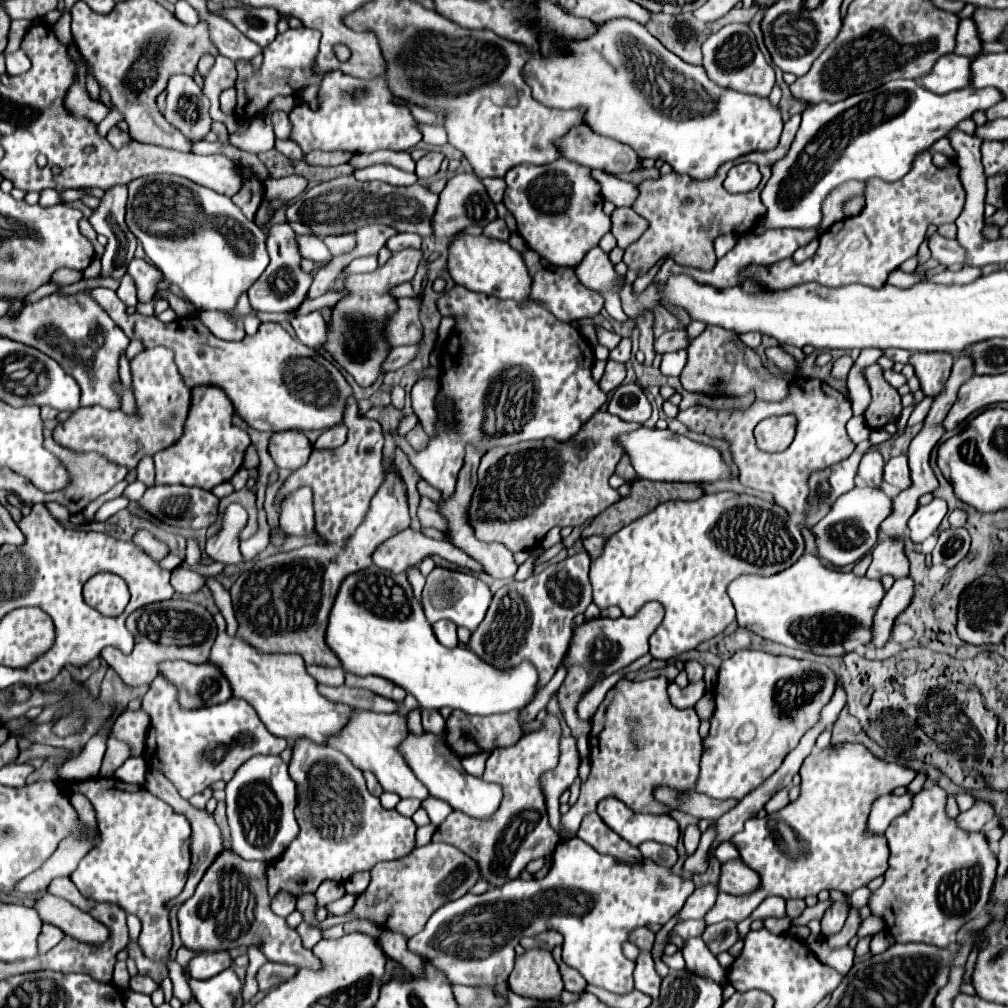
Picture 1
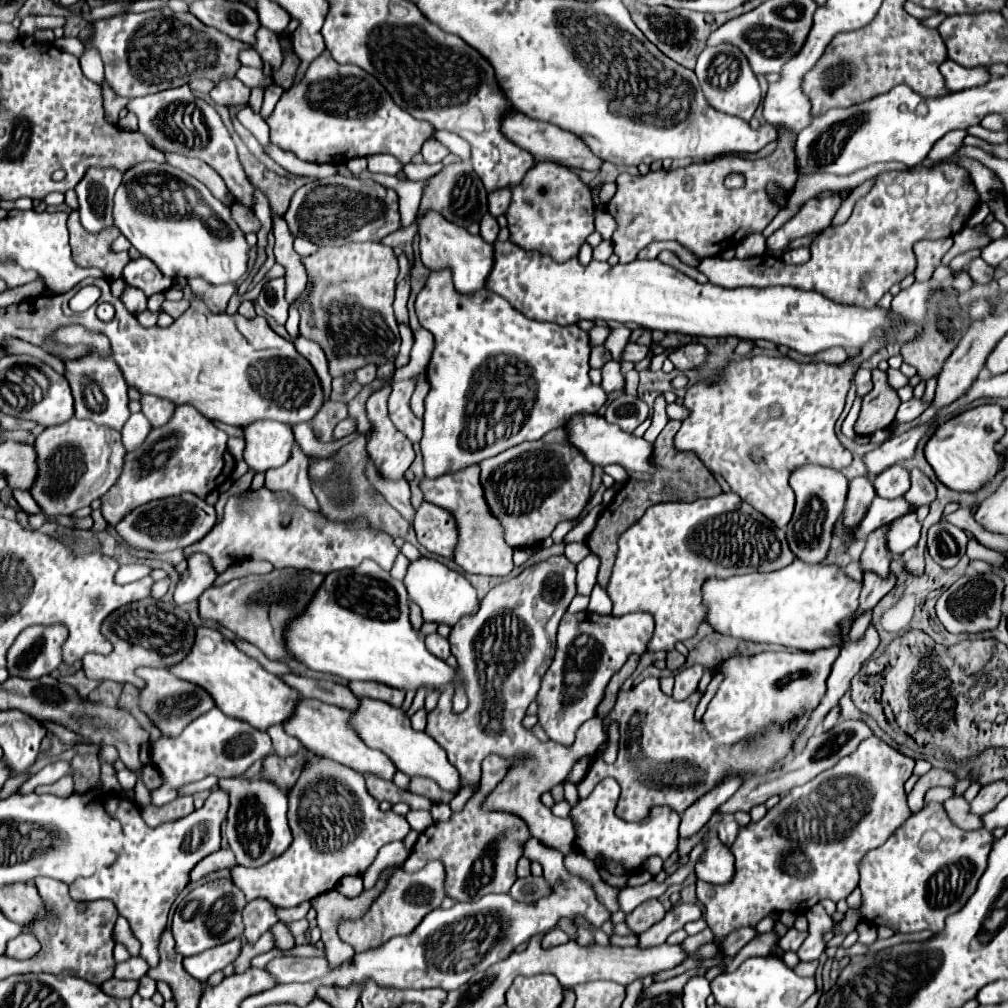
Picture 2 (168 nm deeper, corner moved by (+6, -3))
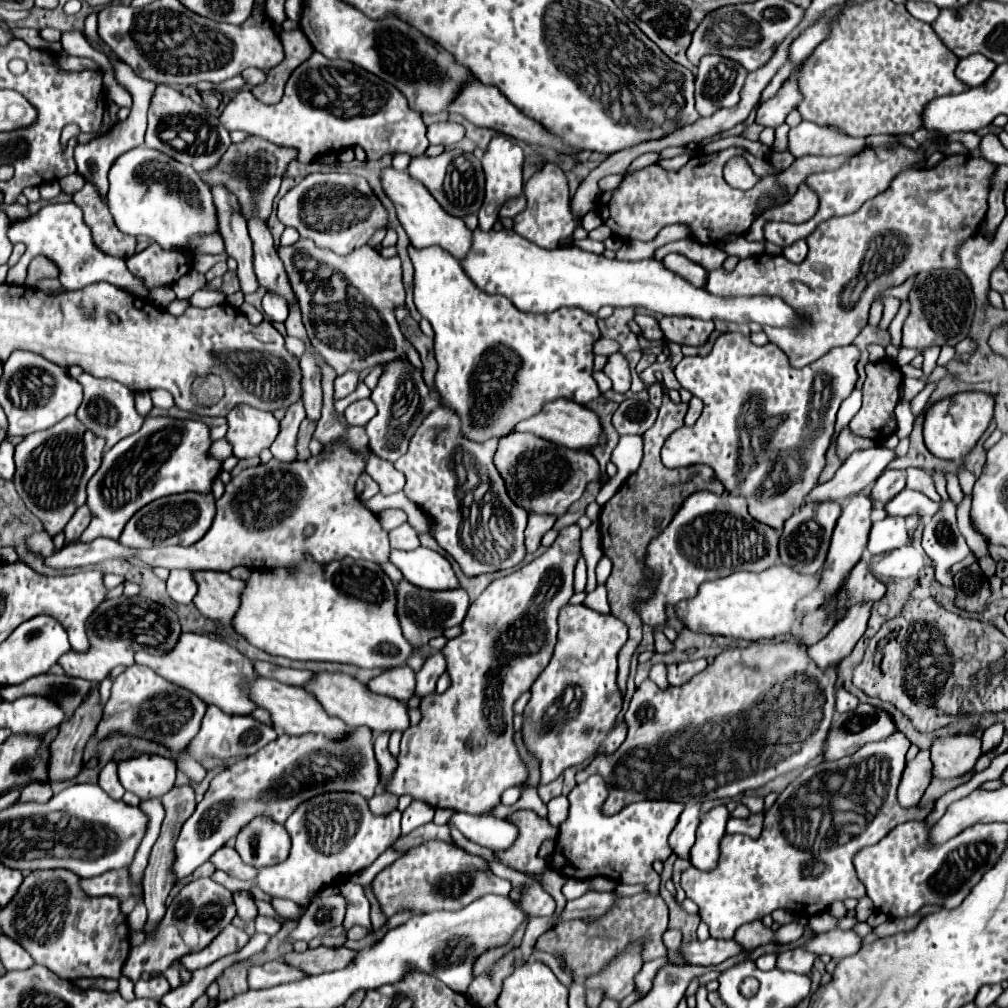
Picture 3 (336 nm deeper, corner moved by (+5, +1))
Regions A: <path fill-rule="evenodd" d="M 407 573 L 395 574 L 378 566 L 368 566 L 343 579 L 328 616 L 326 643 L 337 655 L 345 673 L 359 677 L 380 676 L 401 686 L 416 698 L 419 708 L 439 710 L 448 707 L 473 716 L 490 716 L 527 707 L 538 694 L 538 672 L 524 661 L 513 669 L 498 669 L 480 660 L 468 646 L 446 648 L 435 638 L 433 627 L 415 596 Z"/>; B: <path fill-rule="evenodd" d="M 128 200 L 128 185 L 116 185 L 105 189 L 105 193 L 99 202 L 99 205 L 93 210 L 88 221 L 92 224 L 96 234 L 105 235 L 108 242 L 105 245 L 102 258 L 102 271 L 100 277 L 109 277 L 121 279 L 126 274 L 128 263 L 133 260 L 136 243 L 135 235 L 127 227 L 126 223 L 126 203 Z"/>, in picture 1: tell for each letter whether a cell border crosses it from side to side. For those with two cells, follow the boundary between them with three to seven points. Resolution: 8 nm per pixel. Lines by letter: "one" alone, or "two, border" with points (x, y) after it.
A: one
B: one

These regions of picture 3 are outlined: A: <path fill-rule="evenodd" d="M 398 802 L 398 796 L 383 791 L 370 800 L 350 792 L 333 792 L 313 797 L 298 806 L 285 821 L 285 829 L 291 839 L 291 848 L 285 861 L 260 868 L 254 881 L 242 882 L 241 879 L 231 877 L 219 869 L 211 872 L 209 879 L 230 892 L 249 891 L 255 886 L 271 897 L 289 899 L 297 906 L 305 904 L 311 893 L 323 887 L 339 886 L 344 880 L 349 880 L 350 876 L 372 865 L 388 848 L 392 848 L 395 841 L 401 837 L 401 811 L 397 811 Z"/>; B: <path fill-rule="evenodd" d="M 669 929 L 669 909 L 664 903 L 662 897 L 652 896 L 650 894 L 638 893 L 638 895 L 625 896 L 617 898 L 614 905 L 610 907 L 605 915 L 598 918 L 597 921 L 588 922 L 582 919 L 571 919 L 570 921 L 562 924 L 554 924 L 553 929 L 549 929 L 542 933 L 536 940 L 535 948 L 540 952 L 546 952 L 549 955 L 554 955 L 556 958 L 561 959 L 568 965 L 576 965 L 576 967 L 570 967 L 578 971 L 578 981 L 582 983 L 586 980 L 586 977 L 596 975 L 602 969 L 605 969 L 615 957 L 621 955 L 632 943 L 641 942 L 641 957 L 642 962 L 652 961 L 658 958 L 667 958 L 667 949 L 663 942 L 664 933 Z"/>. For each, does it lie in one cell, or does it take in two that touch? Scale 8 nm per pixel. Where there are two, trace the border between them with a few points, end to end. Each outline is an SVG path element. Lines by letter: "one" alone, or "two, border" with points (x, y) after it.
A: two, border (368, 800), (368, 808), (373, 814), (385, 815), (394, 809), (396, 810)
B: one

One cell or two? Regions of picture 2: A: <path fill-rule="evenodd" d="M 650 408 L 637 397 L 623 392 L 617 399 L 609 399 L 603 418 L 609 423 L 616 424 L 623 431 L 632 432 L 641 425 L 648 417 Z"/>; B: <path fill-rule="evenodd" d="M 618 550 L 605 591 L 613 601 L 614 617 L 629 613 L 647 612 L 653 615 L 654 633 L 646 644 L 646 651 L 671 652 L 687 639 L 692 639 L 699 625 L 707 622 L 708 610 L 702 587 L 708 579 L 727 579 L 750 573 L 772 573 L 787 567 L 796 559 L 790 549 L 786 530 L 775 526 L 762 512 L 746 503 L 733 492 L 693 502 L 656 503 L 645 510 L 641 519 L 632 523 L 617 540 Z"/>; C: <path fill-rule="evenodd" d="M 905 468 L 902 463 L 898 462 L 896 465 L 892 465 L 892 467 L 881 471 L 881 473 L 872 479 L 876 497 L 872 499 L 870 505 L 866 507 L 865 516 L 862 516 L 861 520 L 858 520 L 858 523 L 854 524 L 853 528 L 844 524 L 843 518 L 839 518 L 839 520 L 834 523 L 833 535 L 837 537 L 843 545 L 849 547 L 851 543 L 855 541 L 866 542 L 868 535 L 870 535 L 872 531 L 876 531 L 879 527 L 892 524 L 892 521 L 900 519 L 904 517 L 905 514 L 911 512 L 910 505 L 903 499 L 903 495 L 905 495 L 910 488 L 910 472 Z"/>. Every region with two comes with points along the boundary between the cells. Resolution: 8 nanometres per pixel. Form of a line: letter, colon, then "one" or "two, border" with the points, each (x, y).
A: one
B: one
C: two, border (876, 496), (883, 496), (889, 499), (898, 496), (902, 497)

